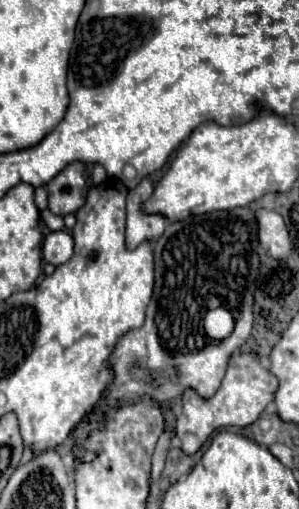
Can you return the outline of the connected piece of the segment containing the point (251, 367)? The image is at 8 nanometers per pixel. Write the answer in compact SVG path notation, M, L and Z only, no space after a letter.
M254 353L230 355L222 385L212 397L204 399L194 389L188 389L182 395L180 399L182 413L176 419L176 435L182 441L182 451L188 455L196 453L204 445L204 441L212 435L212 431L218 427L228 427L228 425L246 427L254 423L262 415L266 405L274 399L276 389L278 389L278 379L274 377L274 373L270 373L260 365L258 355Z

